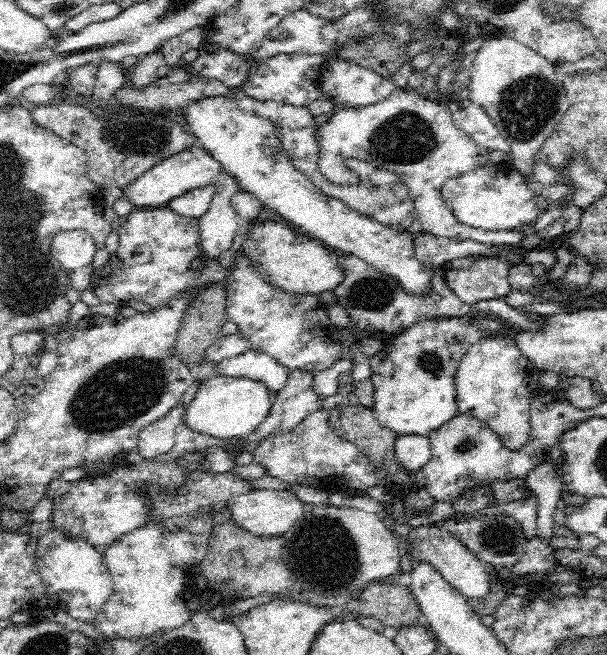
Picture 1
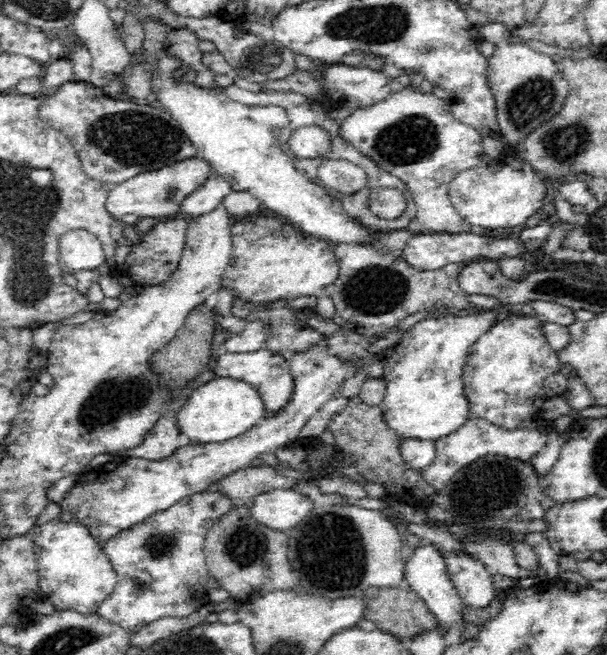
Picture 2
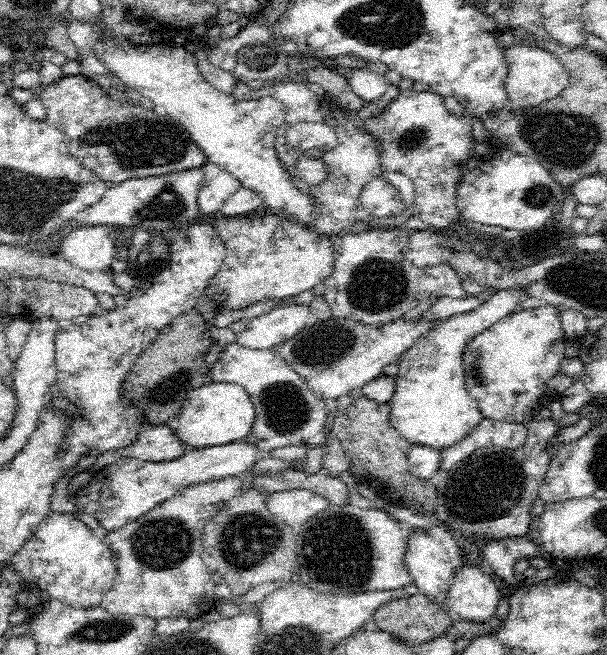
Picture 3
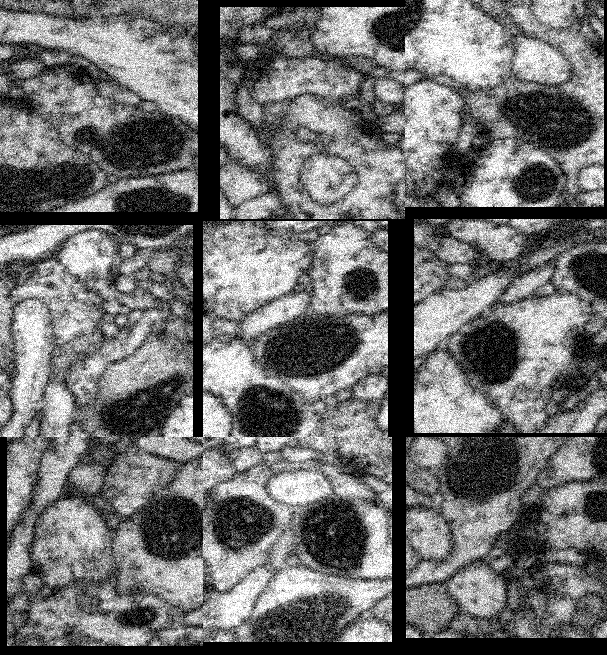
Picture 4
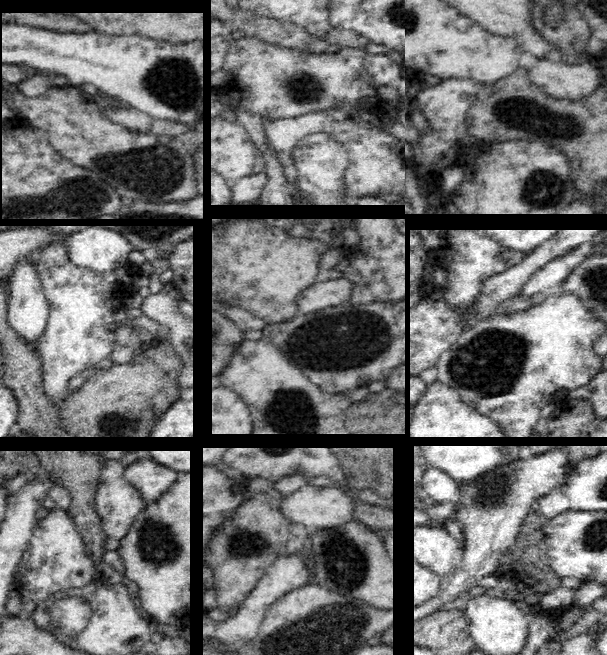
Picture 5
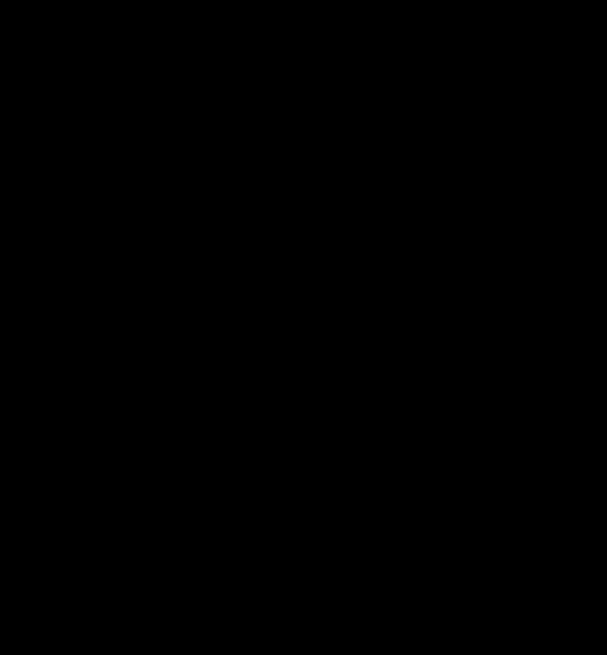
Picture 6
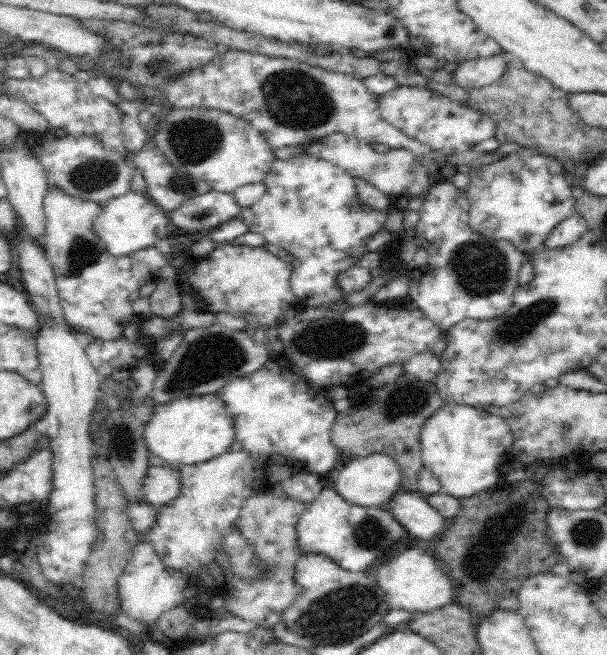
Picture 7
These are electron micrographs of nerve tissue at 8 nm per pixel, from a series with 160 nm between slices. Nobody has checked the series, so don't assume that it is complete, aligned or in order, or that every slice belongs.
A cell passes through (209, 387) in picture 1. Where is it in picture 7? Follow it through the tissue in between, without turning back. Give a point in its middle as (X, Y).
(187, 431)

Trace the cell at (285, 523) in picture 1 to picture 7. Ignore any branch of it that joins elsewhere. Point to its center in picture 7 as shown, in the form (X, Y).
(369, 481)

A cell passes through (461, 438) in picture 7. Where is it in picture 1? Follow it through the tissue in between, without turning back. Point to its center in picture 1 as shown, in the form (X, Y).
(415, 374)

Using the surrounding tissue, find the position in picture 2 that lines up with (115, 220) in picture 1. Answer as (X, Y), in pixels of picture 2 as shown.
(115, 220)

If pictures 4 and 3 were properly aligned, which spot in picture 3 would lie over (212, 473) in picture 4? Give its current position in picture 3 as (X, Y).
(225, 486)

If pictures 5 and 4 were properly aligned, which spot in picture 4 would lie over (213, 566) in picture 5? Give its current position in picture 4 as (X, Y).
(212, 542)

